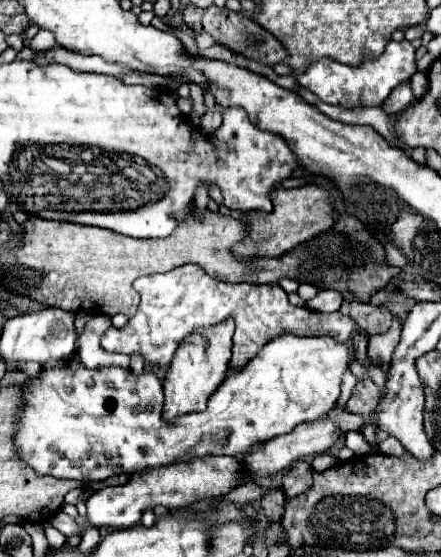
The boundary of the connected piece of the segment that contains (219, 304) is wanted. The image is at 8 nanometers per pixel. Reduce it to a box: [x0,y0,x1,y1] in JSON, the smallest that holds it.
[102,263,356,369]

